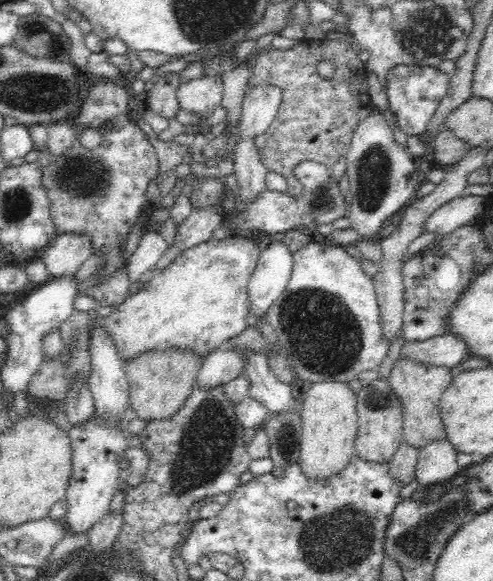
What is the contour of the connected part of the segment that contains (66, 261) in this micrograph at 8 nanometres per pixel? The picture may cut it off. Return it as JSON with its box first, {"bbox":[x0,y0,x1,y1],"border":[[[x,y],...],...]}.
{"bbox":[38,231,93,278],"border":[[[72,231],[56,234],[38,257],[44,261],[53,278],[74,275],[93,253],[91,238],[88,233]]]}

